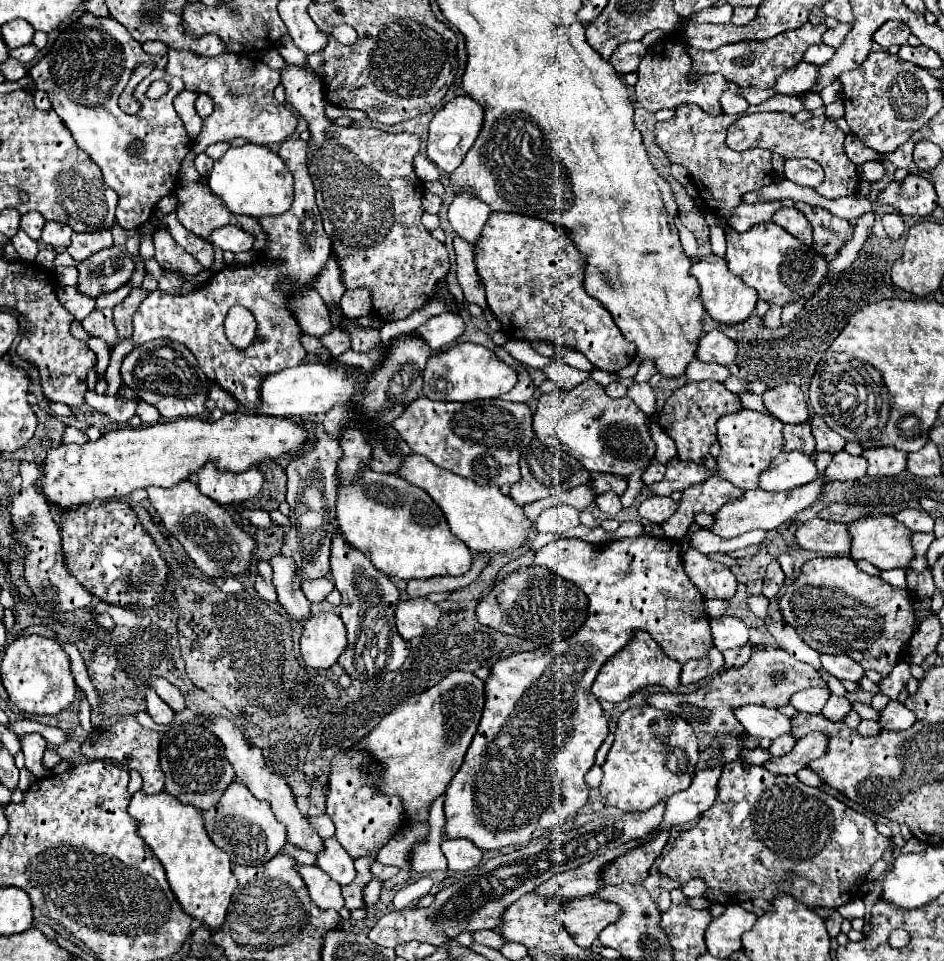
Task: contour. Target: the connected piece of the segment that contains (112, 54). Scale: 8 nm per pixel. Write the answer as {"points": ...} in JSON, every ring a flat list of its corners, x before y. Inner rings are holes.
{"points":[[85,12,55,38,49,52,29,70,37,90,47,92,53,110,73,134,77,146,91,156,91,160,101,168,105,184,119,194,117,222,125,230,137,230,145,220,151,218,159,198,175,190,181,160,189,152,191,144,185,126,173,108,173,98,185,86,181,78,165,72,165,62,167,56,153,58,151,54,143,52,141,44,113,18,99,18],[145,60,155,62,157,66,134,91,134,96,141,103,141,110,133,116,123,114,117,98,129,82,133,68],[156,80,167,80,171,90,159,100,149,100,145,93],[133,140,143,142,141,156,131,156,127,152,127,144]]}

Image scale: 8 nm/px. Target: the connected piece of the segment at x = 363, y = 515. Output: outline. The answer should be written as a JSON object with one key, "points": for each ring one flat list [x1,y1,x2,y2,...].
{"points":[[369,468,361,470,361,476,353,486,337,486,337,530,347,542,361,550,377,570,387,576,397,576,403,580,431,578,431,576,459,576,471,568,473,554,467,544,451,534,441,508,431,500,421,488,401,480,397,474,381,474]]}

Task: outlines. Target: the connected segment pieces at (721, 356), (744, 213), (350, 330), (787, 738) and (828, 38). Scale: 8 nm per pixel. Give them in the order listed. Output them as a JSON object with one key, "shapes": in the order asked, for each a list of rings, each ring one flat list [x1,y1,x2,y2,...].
{"shapes":[[[711,330,699,340,697,358,703,362,715,362,715,364,731,364,735,360,737,346,731,338,727,338,721,330]],[[779,200,763,204,739,204,729,218,729,226,737,232,747,232,751,226,759,222,769,222,779,208,781,208]],[[345,324,345,332,349,334,351,350,355,350,355,352,369,352,381,342,379,332,373,328,361,328,357,324]],[[783,734,781,738,775,738,775,740,771,742,769,750,771,750,771,754,777,758,777,756,783,756,783,754,789,754,793,746,795,746,793,736,791,736,791,734]],[[839,24,839,26,835,26,835,28,829,28,829,30,823,34,823,44,833,46,833,48,841,46,841,42,843,42,845,36,849,34,849,30,851,30,849,24]]]}

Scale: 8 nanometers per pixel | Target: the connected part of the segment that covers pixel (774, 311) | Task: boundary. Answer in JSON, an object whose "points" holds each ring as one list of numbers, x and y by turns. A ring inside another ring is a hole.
{"points":[[773,304,773,306,769,308,769,312,765,314,765,326,767,326,767,328,777,328,779,324,781,324,781,306]]}

